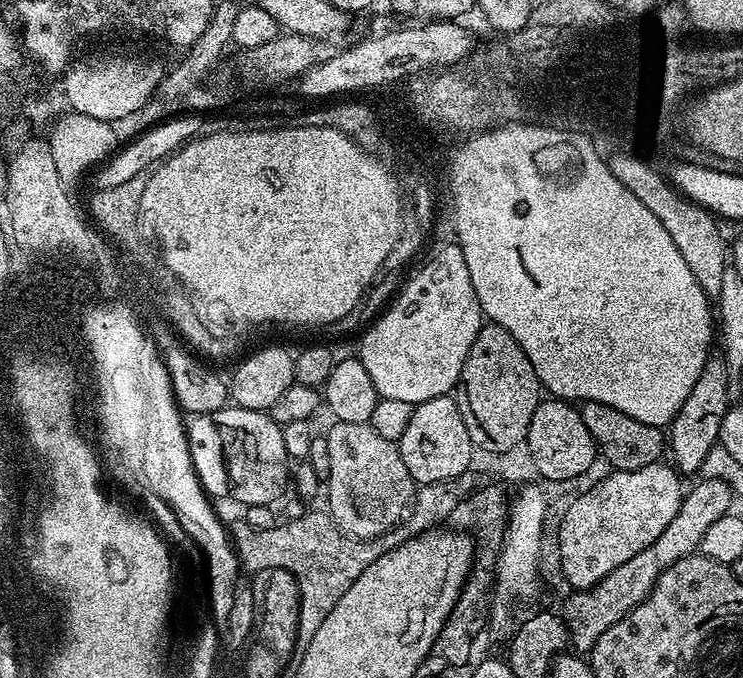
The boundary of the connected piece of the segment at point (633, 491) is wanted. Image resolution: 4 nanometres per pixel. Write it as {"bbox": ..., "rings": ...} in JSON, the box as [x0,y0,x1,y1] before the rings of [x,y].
{"bbox":[558,462,685,590],"rings":[[[657,462],[642,466],[642,470],[629,472],[609,471],[592,489],[576,496],[577,500],[564,512],[564,521],[560,524],[560,551],[558,557],[564,571],[567,587],[583,590],[594,587],[606,574],[618,570],[622,562],[630,562],[634,554],[646,550],[670,522],[680,513],[680,502],[684,499],[685,489],[680,488],[681,473],[668,462]]]}

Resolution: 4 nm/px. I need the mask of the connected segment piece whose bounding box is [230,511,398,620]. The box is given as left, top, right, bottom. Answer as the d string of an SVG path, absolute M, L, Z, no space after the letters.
M320 512L301 514L293 520L285 519L275 528L261 532L246 523L234 524L230 535L245 569L290 570L300 588L301 613L304 616L320 616L324 620L326 614L338 606L338 598L350 590L358 574L362 574L362 570L366 570L366 566L373 564L381 554L396 547L398 537L395 531L390 531L372 540L354 540L333 524L331 516Z

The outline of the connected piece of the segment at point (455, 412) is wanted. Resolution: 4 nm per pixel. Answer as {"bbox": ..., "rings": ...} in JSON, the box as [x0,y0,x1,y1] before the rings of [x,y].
{"bbox":[398,394,473,486],"rings":[[[452,394],[430,398],[430,402],[415,405],[406,425],[406,434],[402,434],[398,447],[402,462],[406,462],[406,470],[410,470],[412,480],[420,486],[449,480],[473,467],[472,439]]]}

